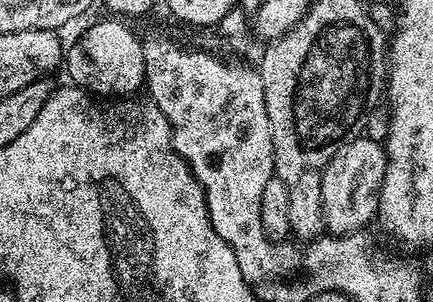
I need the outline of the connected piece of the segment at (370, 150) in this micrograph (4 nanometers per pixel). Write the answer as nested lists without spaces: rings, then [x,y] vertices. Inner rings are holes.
[[[356,138],[344,143],[339,153],[332,158],[329,166],[325,166],[321,178],[321,206],[323,207],[323,222],[326,231],[331,234],[346,234],[358,232],[368,227],[370,220],[374,221],[379,209],[379,187],[385,178],[387,169],[387,150],[382,143],[375,140]]]

